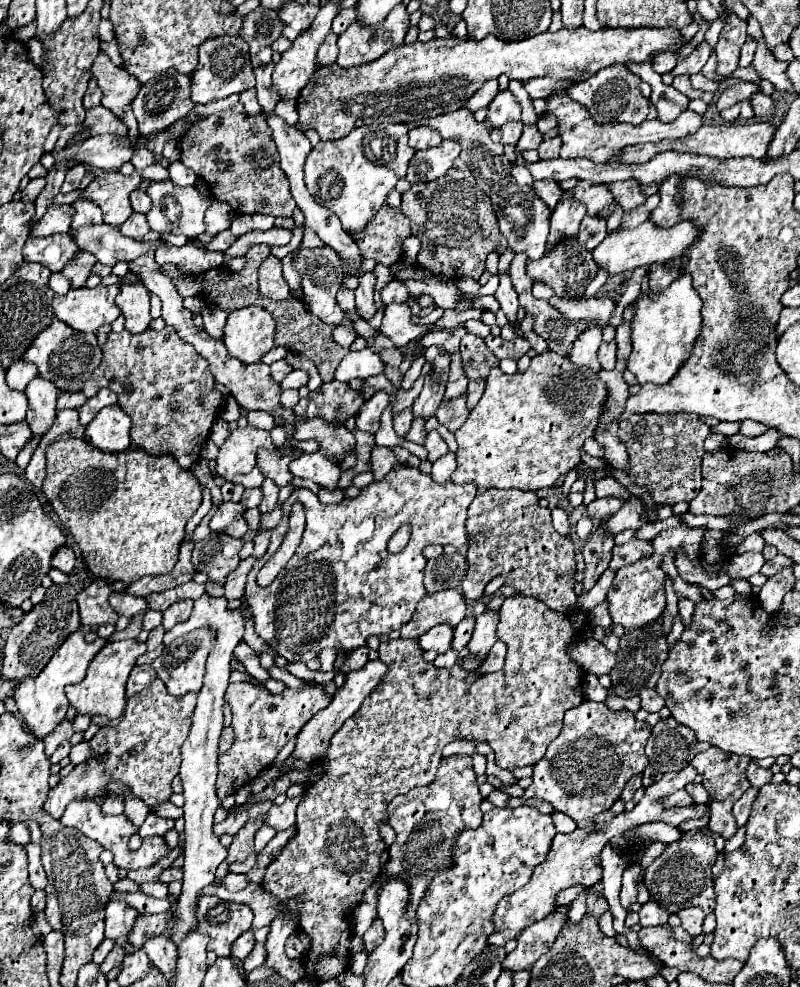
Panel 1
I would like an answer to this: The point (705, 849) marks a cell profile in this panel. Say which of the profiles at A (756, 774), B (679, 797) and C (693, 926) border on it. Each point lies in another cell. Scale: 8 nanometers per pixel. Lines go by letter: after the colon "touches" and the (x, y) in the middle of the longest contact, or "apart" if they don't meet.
A: apart
B: apart
C: touches (693, 906)

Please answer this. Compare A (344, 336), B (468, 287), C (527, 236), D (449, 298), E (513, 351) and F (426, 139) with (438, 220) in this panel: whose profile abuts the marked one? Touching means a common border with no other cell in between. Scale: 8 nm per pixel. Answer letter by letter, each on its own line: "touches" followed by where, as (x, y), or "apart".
A: apart
B: touches (466, 277)
C: touches (487, 196)
D: touches (444, 277)
E: apart
F: apart

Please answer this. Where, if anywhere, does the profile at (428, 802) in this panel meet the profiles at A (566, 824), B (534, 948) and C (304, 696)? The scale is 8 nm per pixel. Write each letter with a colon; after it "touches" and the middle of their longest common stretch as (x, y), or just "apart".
A: apart
B: apart
C: apart

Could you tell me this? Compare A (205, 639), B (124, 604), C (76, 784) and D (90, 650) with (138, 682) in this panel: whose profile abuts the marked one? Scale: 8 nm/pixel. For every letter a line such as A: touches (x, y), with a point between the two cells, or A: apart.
A: touches (154, 670)
B: apart
C: touches (142, 690)
D: apart

